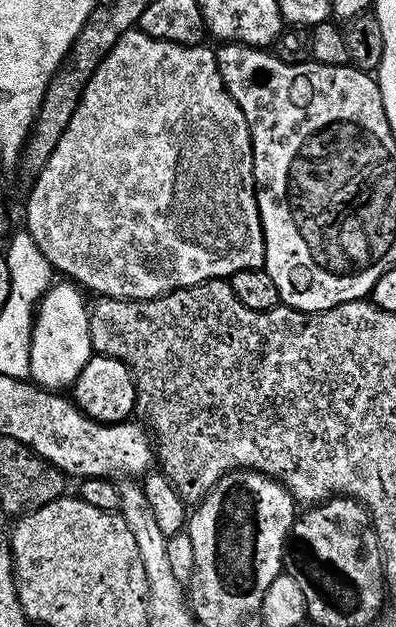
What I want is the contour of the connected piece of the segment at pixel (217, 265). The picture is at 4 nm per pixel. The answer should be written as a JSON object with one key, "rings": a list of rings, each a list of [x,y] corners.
{"rings":[[[139,31],[122,35],[120,41],[114,47],[114,51],[110,51],[110,55],[98,67],[94,79],[90,79],[86,91],[82,95],[82,103],[78,107],[78,111],[74,111],[74,119],[70,119],[70,127],[66,127],[66,135],[62,135],[62,139],[58,143],[58,149],[54,151],[54,155],[50,155],[50,163],[46,163],[42,175],[37,179],[35,185],[31,186],[29,193],[32,194],[28,197],[28,225],[26,225],[26,232],[34,239],[34,243],[38,243],[42,255],[46,255],[46,259],[52,264],[53,270],[57,274],[65,273],[68,276],[65,278],[71,279],[77,286],[83,287],[89,294],[92,292],[100,297],[113,297],[114,299],[122,299],[123,301],[152,301],[156,297],[164,297],[168,293],[177,293],[180,289],[192,289],[196,285],[204,284],[205,281],[230,279],[238,271],[264,268],[266,239],[264,238],[264,228],[262,227],[262,219],[260,218],[260,208],[256,202],[252,132],[250,131],[248,120],[242,111],[242,107],[238,107],[235,99],[228,94],[228,88],[220,74],[215,52],[211,48],[208,50],[208,47],[204,45],[175,45],[169,41],[155,41],[150,35]]]}

